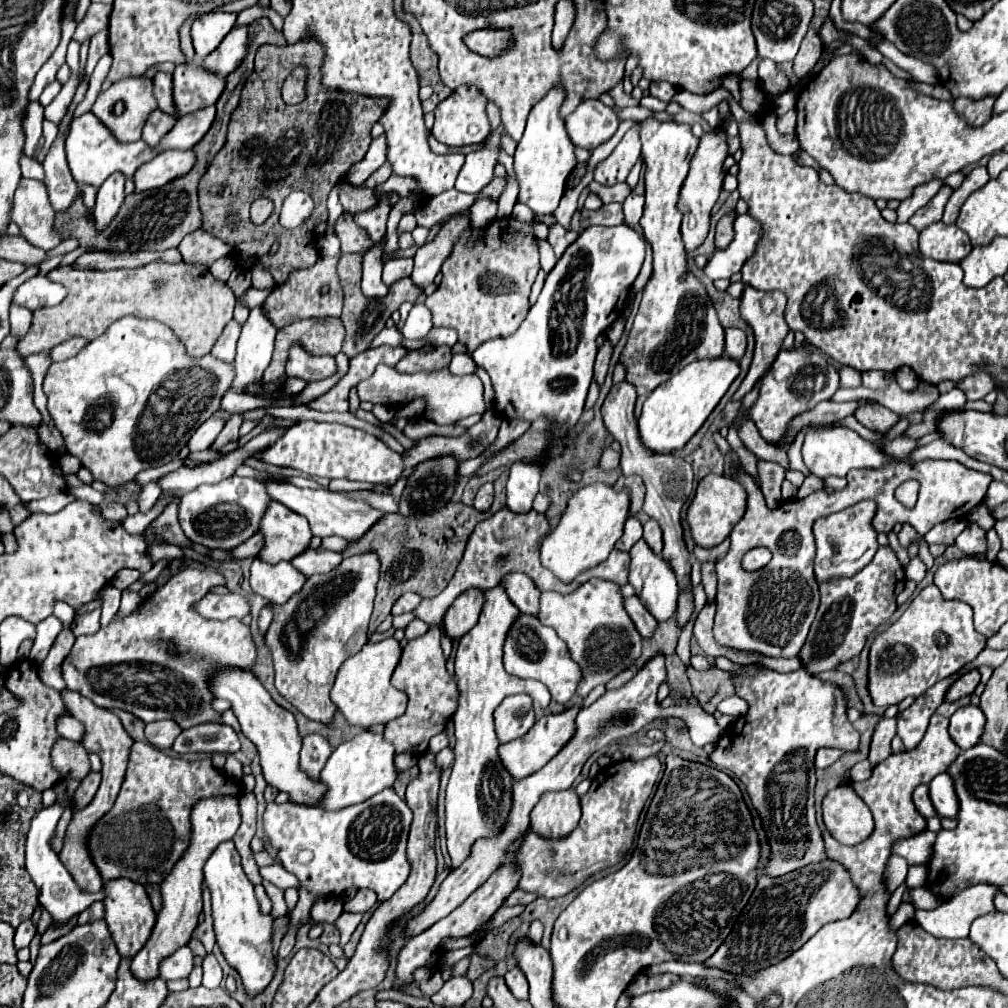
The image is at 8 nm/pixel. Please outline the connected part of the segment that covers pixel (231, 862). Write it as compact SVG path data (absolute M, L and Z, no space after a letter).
M234 841L220 843L210 859L204 865L204 879L212 893L212 917L216 943L220 945L226 961L240 973L242 983L250 995L260 993L274 975L274 957L272 957L272 917L262 915L258 901L254 897L254 885L246 877L240 855L234 847Z

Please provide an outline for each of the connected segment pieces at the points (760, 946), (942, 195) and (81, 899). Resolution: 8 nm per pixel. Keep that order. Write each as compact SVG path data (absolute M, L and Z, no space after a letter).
M830 859L780 877L762 875L754 895L736 919L732 933L718 951L704 961L704 967L722 969L732 975L766 969L800 949L822 925L850 917L858 901L860 895L848 871Z
M944 185L944 187L938 191L938 195L934 195L934 199L930 199L930 203L926 203L926 207L920 207L920 209L910 217L908 223L912 223L918 231L922 231L924 227L940 221L940 219L942 219L942 213L944 213L944 207L946 207L946 203L948 203L948 199L950 199L950 195L952 195L952 187Z
M52 805L52 807L44 807L30 823L30 831L28 831L28 839L26 839L26 871L30 873L32 881L36 883L38 891L40 891L40 905L46 907L52 915L54 921L58 923L66 923L70 917L82 913L86 907L90 907L94 901L104 899L104 893L84 893L78 889L78 885L74 883L72 875L66 871L66 867L60 861L60 855L52 849L52 839L56 835L56 823L62 815L62 805Z

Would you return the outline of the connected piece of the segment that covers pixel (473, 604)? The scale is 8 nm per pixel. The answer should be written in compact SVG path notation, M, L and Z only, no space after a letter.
M466 591L466 595L460 595L452 603L450 611L446 611L444 615L444 633L446 637L450 637L450 641L458 641L476 625L482 603L482 591Z

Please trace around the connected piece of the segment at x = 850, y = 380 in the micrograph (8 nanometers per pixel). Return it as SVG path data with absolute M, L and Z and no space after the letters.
M844 367L840 371L840 385L844 389L854 389L854 387L860 387L862 385L862 379L860 379L860 373L852 367Z

